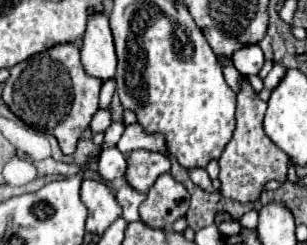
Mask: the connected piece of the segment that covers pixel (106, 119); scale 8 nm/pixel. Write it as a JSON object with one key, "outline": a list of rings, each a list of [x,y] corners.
{"outline":[[[104,109],[104,111],[96,111],[96,115],[92,117],[92,123],[90,123],[90,131],[96,135],[96,133],[104,133],[108,127],[110,127],[110,111]]]}

